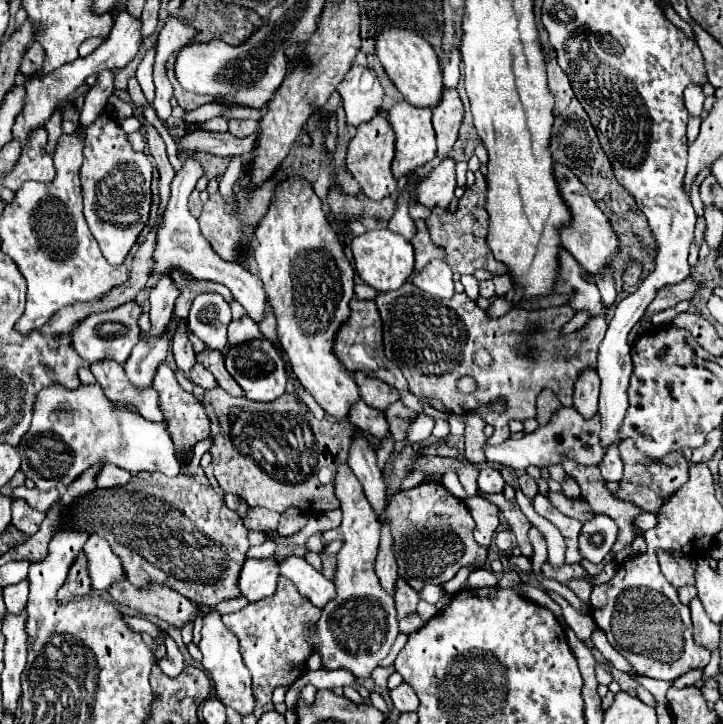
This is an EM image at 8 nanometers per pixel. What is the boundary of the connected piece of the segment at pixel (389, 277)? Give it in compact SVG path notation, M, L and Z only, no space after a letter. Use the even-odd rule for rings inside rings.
M390 229L366 231L364 235L354 237L352 239L352 253L354 253L356 271L358 271L360 279L378 291L392 291L396 287L402 287L408 281L408 277L414 273L414 247L412 247L412 243L406 241L398 233L392 233Z

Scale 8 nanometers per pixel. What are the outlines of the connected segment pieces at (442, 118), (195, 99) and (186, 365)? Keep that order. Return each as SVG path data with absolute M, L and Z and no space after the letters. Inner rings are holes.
M444 89L442 103L438 107L434 107L432 111L434 111L434 131L436 131L436 139L438 139L438 151L436 151L436 157L430 163L426 163L426 167L420 167L416 171L416 181L420 181L442 159L448 157L448 151L452 151L452 147L454 147L460 123L464 119L464 107L462 107L462 101L460 101L456 89Z
M170 65L170 81L172 81L172 85L174 85L174 95L176 95L176 99L178 99L178 105L182 107L182 109L186 109L186 111L194 111L196 107L200 107L200 105L204 105L204 103L210 103L210 101L214 101L214 97L212 95L196 95L196 93L186 93L184 89L182 89L182 85L176 81L176 75L174 75L174 67Z
M180 325L178 329L174 329L172 353L174 353L174 359L176 359L178 369L182 369L184 373L188 373L194 367L196 353L192 349L192 343L188 341L188 327L186 325Z

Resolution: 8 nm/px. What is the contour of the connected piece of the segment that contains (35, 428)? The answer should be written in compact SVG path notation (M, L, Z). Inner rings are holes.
M60 383L44 387L34 401L32 423L18 445L18 453L22 457L20 471L42 491L68 487L86 469L106 463L122 467L132 475L158 471L176 477L180 473L166 423L154 423L126 407L118 407L106 399L98 383L80 383L76 389L68 389Z

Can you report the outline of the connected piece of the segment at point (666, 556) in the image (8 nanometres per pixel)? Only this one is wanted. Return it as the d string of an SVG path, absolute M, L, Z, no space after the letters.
M658 551L660 557L660 567L664 577L678 589L684 585L694 585L694 569L696 569L696 559L688 555L688 565L682 561L682 553L674 551Z

